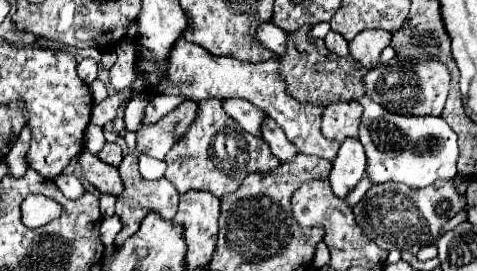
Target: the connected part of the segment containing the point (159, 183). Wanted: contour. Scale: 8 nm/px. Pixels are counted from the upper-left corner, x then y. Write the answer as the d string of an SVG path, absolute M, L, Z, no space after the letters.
M127 154L121 160L121 164L117 166L117 172L119 172L119 176L123 180L123 186L125 186L125 190L117 196L117 206L115 206L115 212L123 222L123 228L115 238L115 246L119 248L129 236L133 236L139 230L143 218L149 212L159 212L159 216L163 216L163 220L171 220L175 216L175 212L177 212L180 195L176 188L168 180L165 180L165 177L159 178L159 180L145 180L139 174L135 154Z

